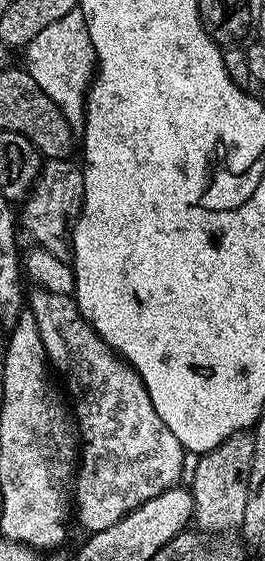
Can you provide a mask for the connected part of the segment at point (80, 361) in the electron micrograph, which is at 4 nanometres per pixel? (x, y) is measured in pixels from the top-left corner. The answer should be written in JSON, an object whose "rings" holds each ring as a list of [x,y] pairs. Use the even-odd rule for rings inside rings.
{"rings":[[[35,290],[32,293],[29,296],[29,310],[33,318],[37,318],[37,330],[41,330],[41,342],[45,342],[45,354],[50,367],[63,375],[75,399],[73,419],[81,437],[81,455],[77,460],[77,475],[73,480],[73,516],[79,519],[84,533],[100,532],[113,526],[137,506],[149,502],[149,498],[157,498],[157,494],[176,487],[180,483],[179,475],[183,472],[185,450],[169,431],[169,426],[161,422],[161,414],[153,410],[145,382],[141,382],[130,364],[122,356],[117,356],[92,330],[91,323],[79,312],[74,299],[62,291]]]}

